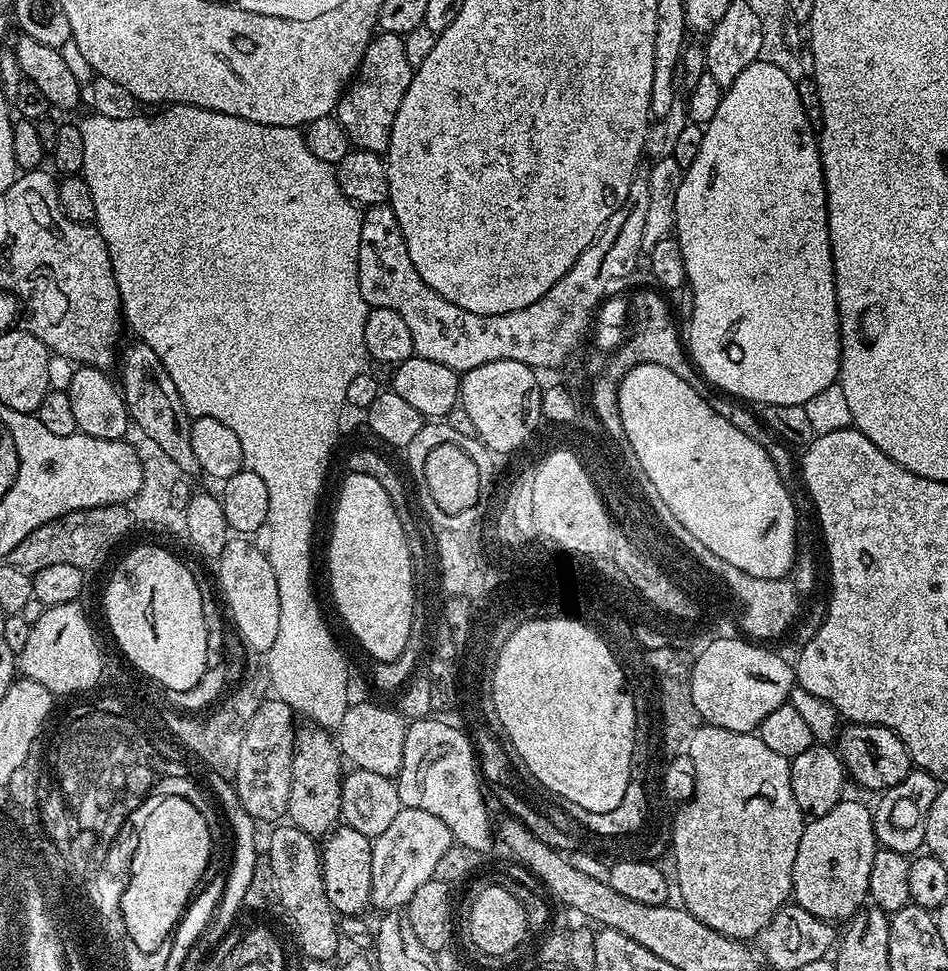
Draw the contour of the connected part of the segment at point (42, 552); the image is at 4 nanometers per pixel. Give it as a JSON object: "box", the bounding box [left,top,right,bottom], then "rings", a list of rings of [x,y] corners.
{"box":[6,504,136,576],"rings":[[[107,504],[74,511],[34,530],[10,552],[6,562],[31,576],[38,570],[58,564],[76,566],[91,572],[109,556],[114,546],[129,534],[133,526],[136,526],[136,519],[129,505]]]}

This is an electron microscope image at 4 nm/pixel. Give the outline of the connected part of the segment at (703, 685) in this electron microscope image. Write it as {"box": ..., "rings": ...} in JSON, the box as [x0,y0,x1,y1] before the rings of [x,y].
{"box":[692,636,794,732],"rings":[[[724,636],[721,640],[712,640],[703,645],[699,655],[692,662],[692,697],[694,698],[694,706],[698,706],[698,714],[701,721],[705,725],[713,728],[725,728],[726,730],[734,730],[735,732],[752,732],[759,729],[762,718],[766,718],[766,714],[771,714],[774,710],[778,710],[778,706],[789,703],[792,690],[794,687],[794,668],[791,663],[788,664],[776,652],[771,652],[771,647],[761,646],[759,643],[753,642],[748,638],[739,638],[735,640],[732,636]]]}

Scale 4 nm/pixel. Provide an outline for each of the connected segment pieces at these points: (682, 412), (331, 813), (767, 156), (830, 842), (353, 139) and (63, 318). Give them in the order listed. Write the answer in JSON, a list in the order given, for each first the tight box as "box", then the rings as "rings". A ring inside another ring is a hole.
[{"box":[618,364,796,579],"rings":[[[667,364],[634,366],[624,376],[618,394],[620,421],[629,446],[646,470],[646,478],[653,483],[658,497],[670,506],[670,514],[674,514],[706,550],[754,578],[785,579],[796,563],[795,510],[788,493],[789,485],[781,482],[770,454],[766,454],[754,438],[742,434],[738,426],[716,414],[700,393],[699,387],[678,378]]]},{"box":[286,726,344,838],"rings":[[[319,726],[304,727],[296,734],[296,749],[292,755],[290,802],[286,816],[295,827],[301,828],[308,836],[323,838],[337,827],[342,816],[340,810],[340,799],[344,789],[342,771],[340,772],[342,753],[339,743],[329,729]]]},{"box":[674,58,840,406],"rings":[[[763,58],[755,60],[728,88],[724,89],[718,114],[704,128],[702,150],[690,167],[684,169],[682,186],[678,186],[676,199],[676,231],[674,238],[682,246],[682,258],[686,262],[687,287],[692,289],[692,319],[686,324],[686,348],[690,359],[709,385],[717,384],[721,393],[741,401],[753,400],[756,406],[777,404],[794,406],[804,404],[814,394],[821,393],[831,384],[837,383],[840,375],[840,319],[836,305],[836,279],[830,250],[828,233],[828,207],[826,206],[826,186],[824,171],[820,161],[820,145],[814,125],[804,113],[798,98],[796,80],[790,74],[770,66]]]},{"box":[792,798,878,922],"rings":[[[845,798],[834,810],[813,816],[802,830],[798,858],[794,858],[792,896],[810,914],[829,922],[847,922],[865,907],[870,886],[870,869],[878,847],[877,825],[871,807]]]},{"box":[334,31,413,153],"rings":[[[377,31],[366,46],[360,67],[341,94],[334,113],[336,120],[342,122],[352,148],[387,153],[390,130],[394,118],[398,118],[398,106],[402,106],[402,98],[406,98],[406,90],[410,90],[413,71],[410,62],[406,62],[404,37]]]},{"box":[2,170,122,369],"rings":[[[37,170],[34,172],[20,172],[16,180],[2,194],[2,202],[8,207],[8,223],[12,229],[12,234],[16,236],[15,244],[48,244],[48,248],[40,248],[40,252],[44,252],[44,264],[48,264],[48,268],[52,268],[52,276],[56,276],[56,288],[52,288],[52,292],[56,292],[56,296],[40,296],[40,304],[32,304],[32,308],[36,308],[36,312],[32,312],[32,328],[27,335],[38,338],[48,348],[49,353],[61,356],[64,360],[73,360],[73,365],[87,366],[89,368],[111,369],[118,360],[118,348],[116,352],[116,343],[120,340],[120,328],[122,329],[122,309],[120,306],[120,295],[118,294],[118,282],[114,282],[114,266],[110,266],[110,254],[106,250],[106,242],[102,238],[102,234],[91,223],[79,224],[71,221],[70,218],[63,213],[62,206],[59,205],[59,190],[57,181],[52,180],[53,173],[51,171]]]}]

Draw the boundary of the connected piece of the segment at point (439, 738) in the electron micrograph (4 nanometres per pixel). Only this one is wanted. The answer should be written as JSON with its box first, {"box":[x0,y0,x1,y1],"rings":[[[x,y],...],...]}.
{"box":[394,718,494,853],"rings":[[[419,718],[408,724],[406,742],[402,746],[402,766],[394,778],[400,803],[403,807],[426,810],[426,814],[442,818],[457,845],[487,853],[492,840],[494,844],[494,820],[492,824],[488,817],[476,750],[467,731],[459,732],[444,718],[432,719],[436,720]]]}

